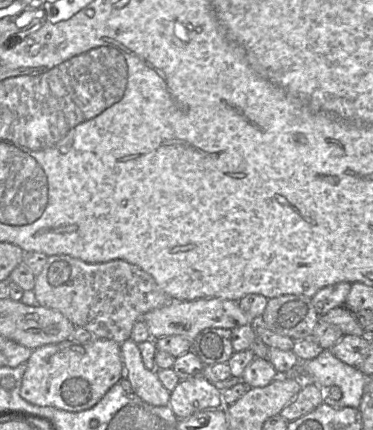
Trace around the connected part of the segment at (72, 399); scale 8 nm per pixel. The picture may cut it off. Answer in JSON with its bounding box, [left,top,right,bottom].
[20,338,126,412]

